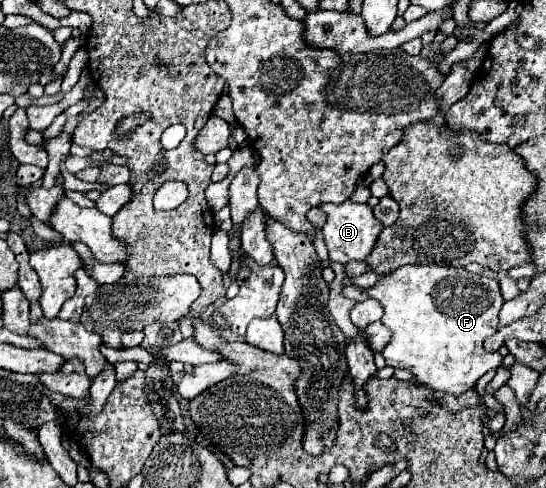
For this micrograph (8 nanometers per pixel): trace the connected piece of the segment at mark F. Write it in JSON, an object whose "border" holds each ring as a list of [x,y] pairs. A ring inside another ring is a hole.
{"border":[[[408,265],[386,273],[376,285],[364,289],[364,293],[384,307],[381,322],[392,331],[392,339],[383,350],[386,364],[414,373],[422,385],[450,395],[462,395],[472,389],[484,373],[500,365],[502,357],[498,353],[486,353],[482,349],[484,339],[496,333],[498,311],[504,303],[496,279],[468,273],[466,269],[450,265]]]}

